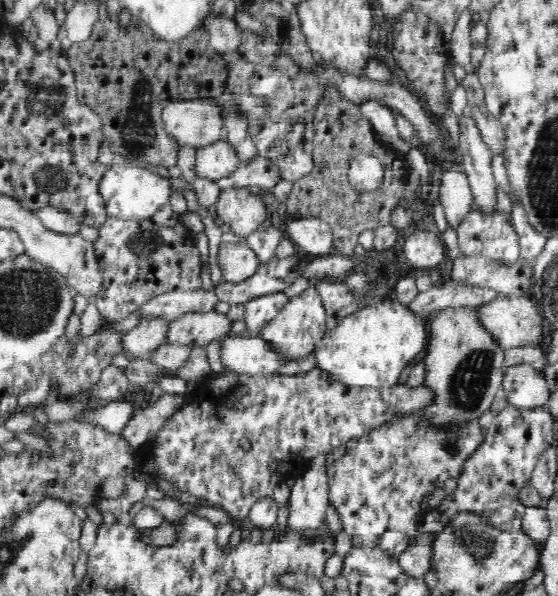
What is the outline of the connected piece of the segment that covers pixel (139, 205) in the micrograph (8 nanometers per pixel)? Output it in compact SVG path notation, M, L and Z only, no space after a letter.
M112 164L104 172L98 184L99 194L104 202L108 218L120 220L146 220L158 212L171 198L170 178L160 177L154 171L135 164Z

